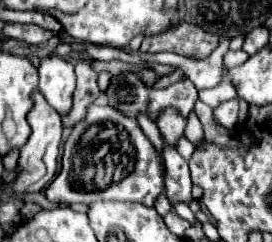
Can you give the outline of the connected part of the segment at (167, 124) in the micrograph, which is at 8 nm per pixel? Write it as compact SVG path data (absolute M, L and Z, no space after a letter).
M167 112L167 114L163 114L163 118L161 118L161 122L157 124L157 128L159 128L163 140L165 140L171 148L177 148L177 142L179 142L179 138L183 136L185 124L187 124L185 118L179 118L179 114Z

